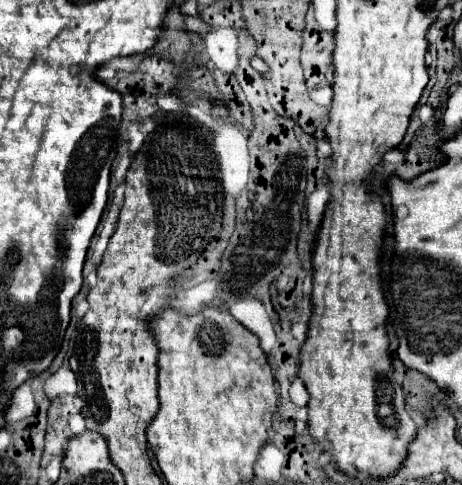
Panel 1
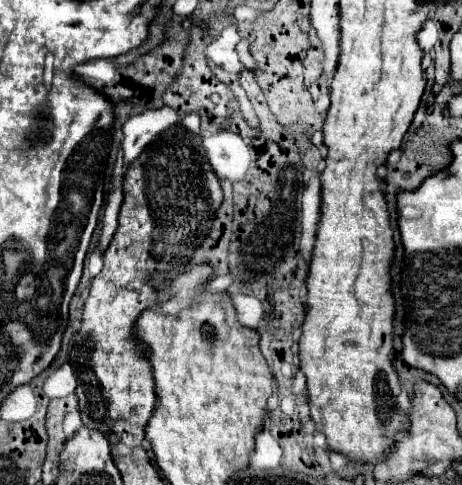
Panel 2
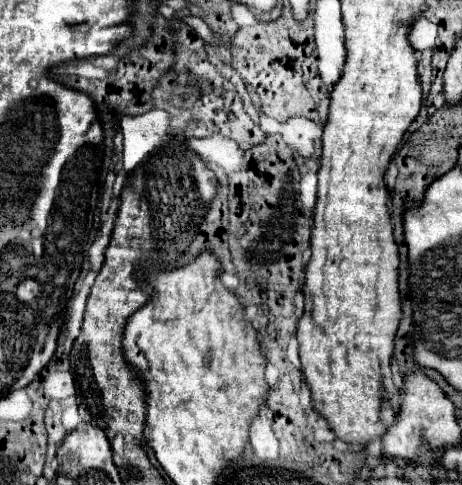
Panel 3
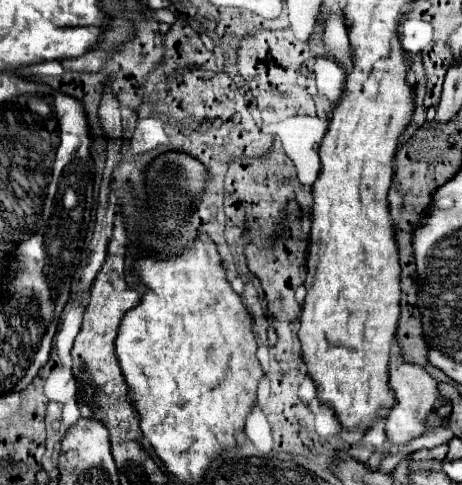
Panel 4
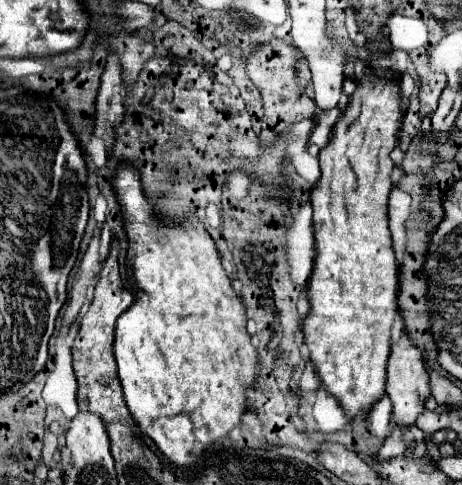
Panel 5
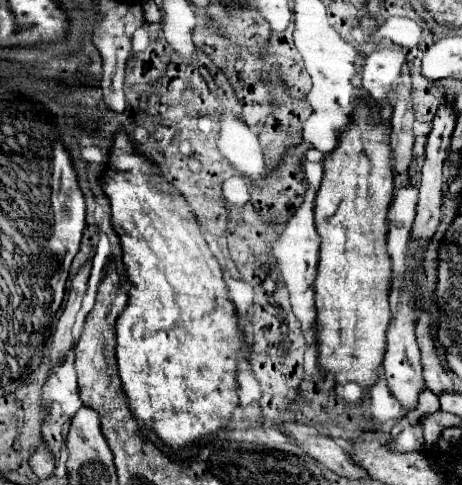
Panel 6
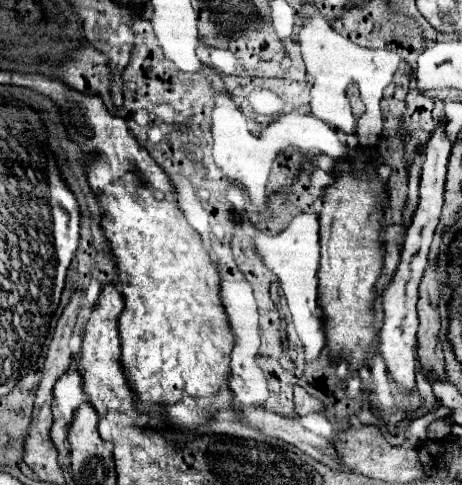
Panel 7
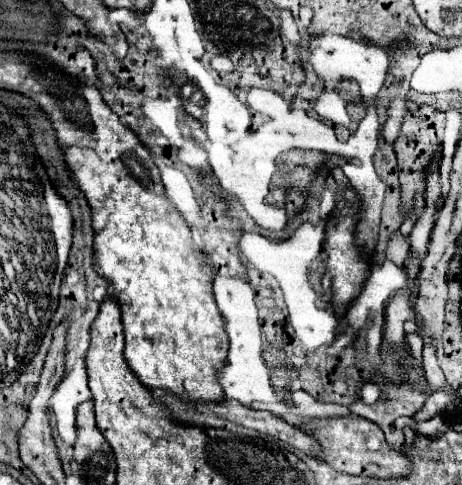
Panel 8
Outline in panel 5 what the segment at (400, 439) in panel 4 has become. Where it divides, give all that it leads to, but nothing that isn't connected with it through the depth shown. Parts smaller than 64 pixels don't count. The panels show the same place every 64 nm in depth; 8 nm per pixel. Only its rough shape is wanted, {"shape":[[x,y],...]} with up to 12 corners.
{"shape":[[402,332],[388,358],[386,394],[408,430],[430,396],[418,346]]}

